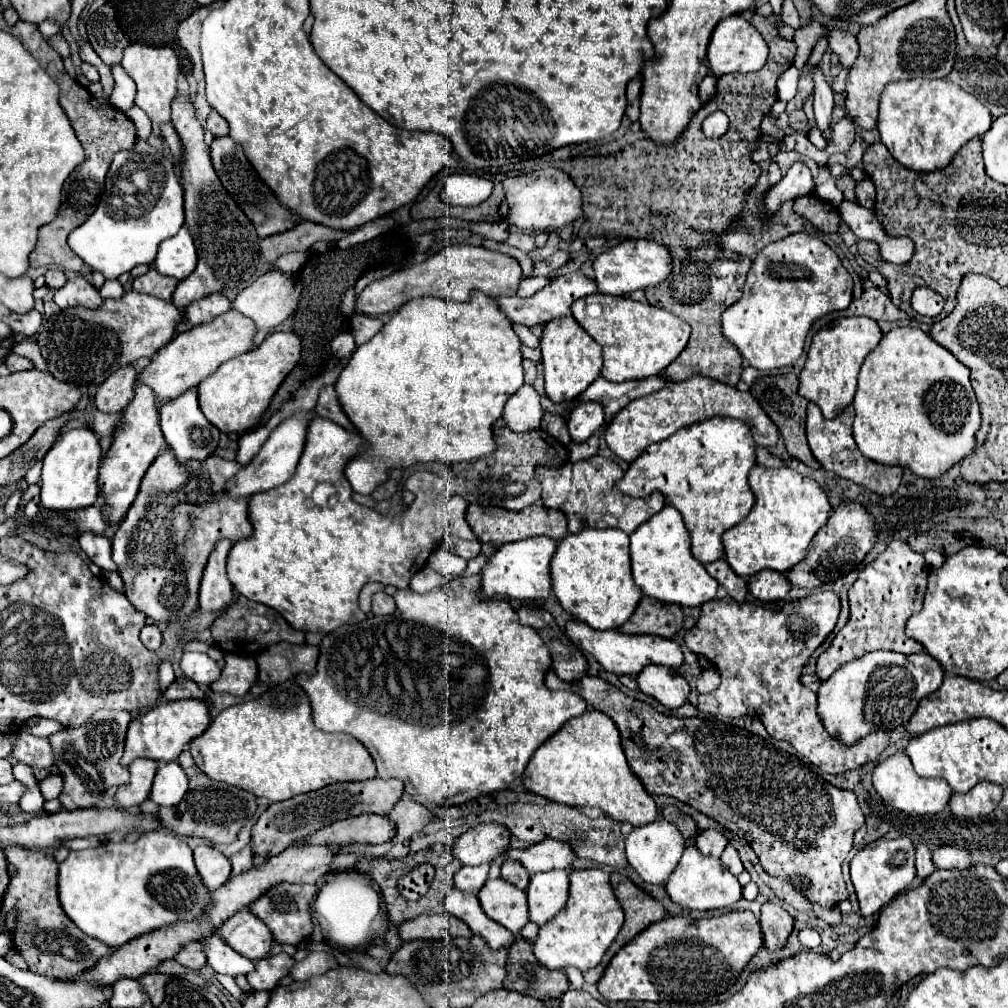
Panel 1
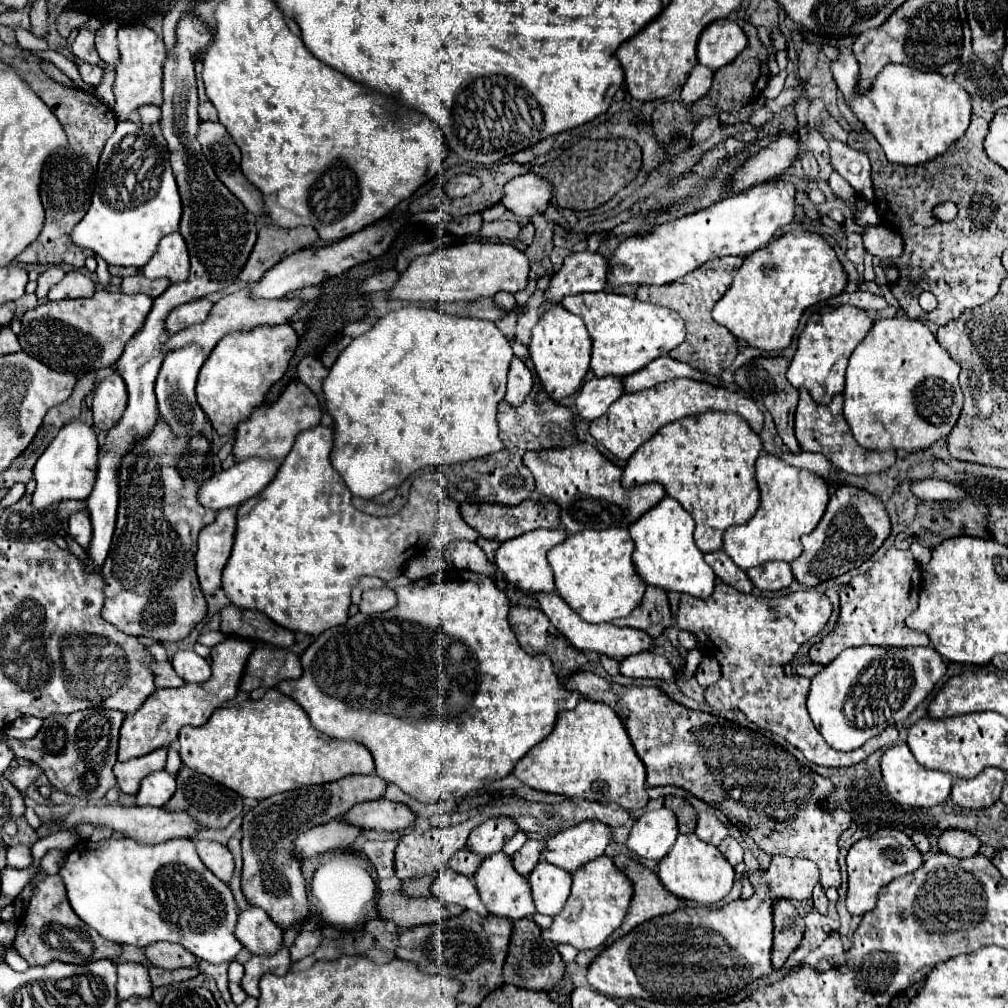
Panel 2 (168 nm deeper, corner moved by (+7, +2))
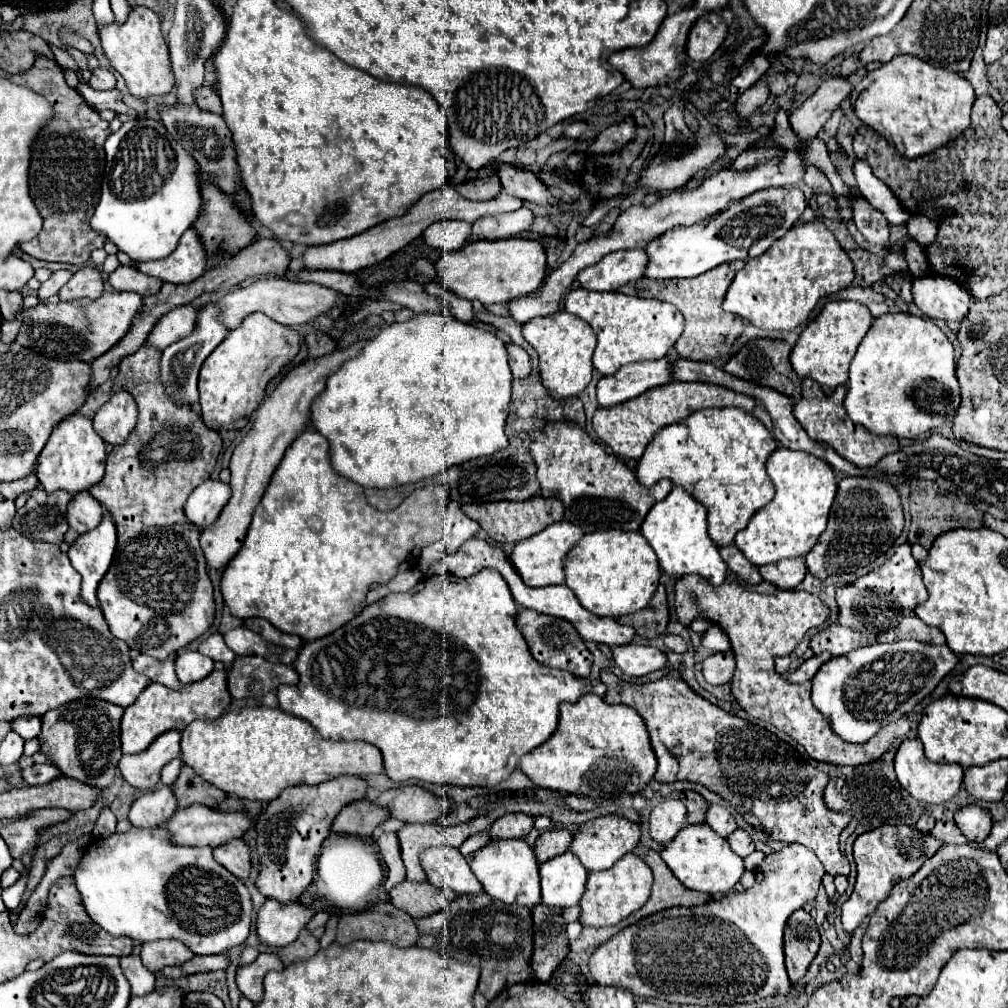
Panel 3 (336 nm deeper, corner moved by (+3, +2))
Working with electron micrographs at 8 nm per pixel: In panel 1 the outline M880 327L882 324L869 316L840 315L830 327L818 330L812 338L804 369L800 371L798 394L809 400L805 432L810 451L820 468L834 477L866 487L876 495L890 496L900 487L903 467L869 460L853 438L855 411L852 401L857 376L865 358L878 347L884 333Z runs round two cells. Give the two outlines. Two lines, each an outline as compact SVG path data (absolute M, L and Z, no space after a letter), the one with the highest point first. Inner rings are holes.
M840 315L830 327L818 330L810 344L806 364L799 375L798 394L820 407L826 419L839 416L852 405L857 376L865 358L878 347L884 330L878 321L869 316Z
M809 401L807 405L807 418L805 422L805 432L807 442L812 451L812 455L818 461L820 468L827 471L832 476L848 479L856 485L866 487L869 491L880 496L890 496L895 494L900 487L903 475L903 467L895 465L878 464L869 460L860 449L853 438L853 421L855 411L853 406L847 406L839 416L826 419L816 403Z

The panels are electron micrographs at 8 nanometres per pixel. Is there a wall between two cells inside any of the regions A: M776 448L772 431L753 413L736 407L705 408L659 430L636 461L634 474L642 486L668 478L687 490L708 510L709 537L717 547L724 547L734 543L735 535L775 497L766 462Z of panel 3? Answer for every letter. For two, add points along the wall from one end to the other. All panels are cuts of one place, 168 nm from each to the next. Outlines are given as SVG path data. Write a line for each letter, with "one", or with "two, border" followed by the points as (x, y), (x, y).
A: one

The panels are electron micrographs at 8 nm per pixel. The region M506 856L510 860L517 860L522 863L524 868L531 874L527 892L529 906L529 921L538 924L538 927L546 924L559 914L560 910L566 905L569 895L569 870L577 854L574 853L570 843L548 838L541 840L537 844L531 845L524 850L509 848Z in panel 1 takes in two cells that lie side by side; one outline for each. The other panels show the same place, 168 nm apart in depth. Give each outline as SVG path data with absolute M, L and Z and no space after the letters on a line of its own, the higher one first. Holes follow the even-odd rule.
M548 838L537 844L531 845L524 850L509 848L506 856L510 860L522 863L528 873L534 875L538 872L549 872L552 870L568 870L577 854L574 853L570 843Z
M557 869L531 875L530 882L525 891L528 897L529 921L541 927L548 920L555 918L560 910L564 908L564 905L566 905L569 895L569 871Z

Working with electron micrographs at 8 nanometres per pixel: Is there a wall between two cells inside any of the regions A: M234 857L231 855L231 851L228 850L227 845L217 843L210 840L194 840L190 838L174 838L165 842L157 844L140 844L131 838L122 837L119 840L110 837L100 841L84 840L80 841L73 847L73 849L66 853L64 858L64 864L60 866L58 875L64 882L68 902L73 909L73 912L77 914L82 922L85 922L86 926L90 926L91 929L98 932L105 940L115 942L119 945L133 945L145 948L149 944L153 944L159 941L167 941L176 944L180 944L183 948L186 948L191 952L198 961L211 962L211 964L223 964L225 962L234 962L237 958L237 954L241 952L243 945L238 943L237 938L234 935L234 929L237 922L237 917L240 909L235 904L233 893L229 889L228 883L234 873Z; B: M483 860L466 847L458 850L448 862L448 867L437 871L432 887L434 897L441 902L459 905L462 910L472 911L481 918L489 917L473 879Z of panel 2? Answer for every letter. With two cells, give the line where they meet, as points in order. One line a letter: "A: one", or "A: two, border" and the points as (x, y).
A: two, border (195, 842), (195, 851), (198, 858), (217, 877), (227, 883)
B: two, border (447, 867), (460, 874), (472, 878)

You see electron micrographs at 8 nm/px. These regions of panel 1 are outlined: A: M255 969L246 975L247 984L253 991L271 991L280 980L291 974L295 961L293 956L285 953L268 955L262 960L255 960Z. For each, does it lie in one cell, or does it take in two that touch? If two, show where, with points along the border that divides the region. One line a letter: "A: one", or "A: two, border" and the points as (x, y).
A: one

